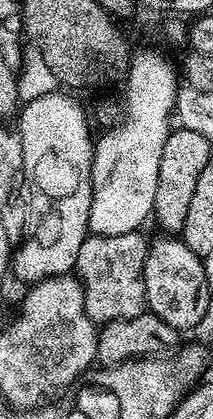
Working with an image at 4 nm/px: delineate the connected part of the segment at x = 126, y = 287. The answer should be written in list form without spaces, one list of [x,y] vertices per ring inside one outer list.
[[[142,232],[125,234],[111,234],[104,237],[88,235],[81,243],[81,251],[77,251],[74,272],[83,284],[85,297],[85,311],[89,319],[96,323],[106,323],[117,319],[131,319],[133,315],[144,312],[147,300],[145,299],[145,255],[147,254],[148,238],[143,238]]]

